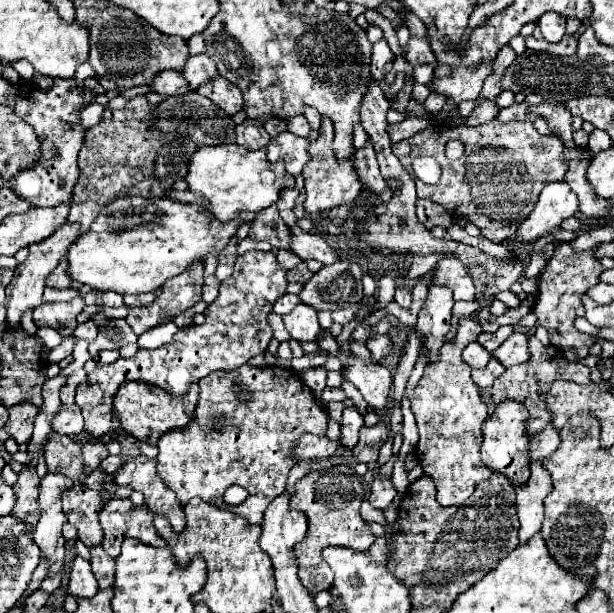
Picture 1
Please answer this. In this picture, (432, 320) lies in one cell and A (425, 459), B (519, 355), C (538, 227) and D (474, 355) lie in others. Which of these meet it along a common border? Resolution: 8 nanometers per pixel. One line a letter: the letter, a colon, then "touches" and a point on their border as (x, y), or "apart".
A: touches (438, 355)
B: apart
C: apart
D: apart

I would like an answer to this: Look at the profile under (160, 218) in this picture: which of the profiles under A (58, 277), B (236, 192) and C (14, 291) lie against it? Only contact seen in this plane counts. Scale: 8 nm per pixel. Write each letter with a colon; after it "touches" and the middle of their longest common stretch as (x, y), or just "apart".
A: touches (66, 270)
B: touches (219, 220)
C: touches (73, 244)

